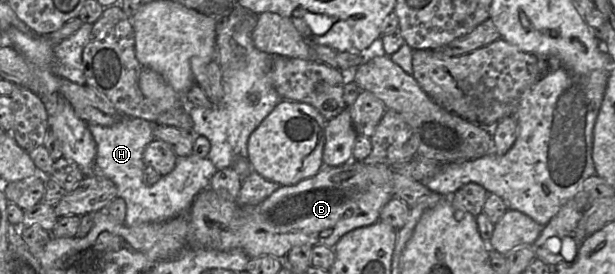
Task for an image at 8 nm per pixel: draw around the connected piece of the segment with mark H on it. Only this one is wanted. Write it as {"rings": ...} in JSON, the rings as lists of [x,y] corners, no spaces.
{"rings":[[[121,115],[119,120],[112,126],[88,124],[89,130],[96,143],[96,157],[93,165],[93,174],[110,179],[117,187],[117,197],[126,202],[127,211],[124,224],[129,227],[143,223],[161,223],[187,213],[195,197],[210,186],[210,180],[217,168],[207,158],[201,158],[195,154],[181,157],[177,156],[174,169],[167,175],[161,175],[154,185],[147,185],[143,179],[145,163],[143,153],[146,146],[154,139],[153,130],[157,123],[142,118],[127,117]]]}

